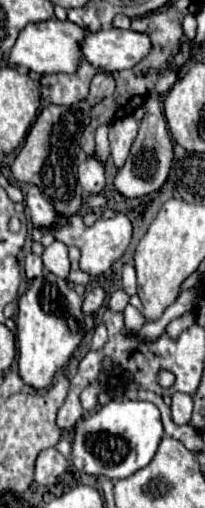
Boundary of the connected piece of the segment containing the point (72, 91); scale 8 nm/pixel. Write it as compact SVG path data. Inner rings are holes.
M77 73L65 75L45 75L41 79L41 97L47 103L55 105L75 105L79 101L85 101L89 93L89 85L77 85Z

